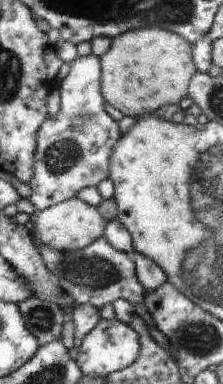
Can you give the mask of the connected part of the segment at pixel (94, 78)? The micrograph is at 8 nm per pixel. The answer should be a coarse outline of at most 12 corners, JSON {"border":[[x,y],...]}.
{"border":[[78,56],[37,133],[36,212],[110,175],[121,132]]}

